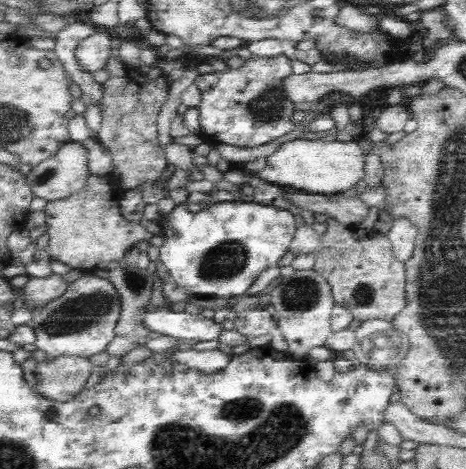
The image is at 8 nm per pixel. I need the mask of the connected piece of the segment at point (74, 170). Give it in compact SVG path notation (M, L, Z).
M70 141L54 156L33 166L21 177L23 183L29 186L33 198L42 198L51 204L79 191L88 174L84 148Z

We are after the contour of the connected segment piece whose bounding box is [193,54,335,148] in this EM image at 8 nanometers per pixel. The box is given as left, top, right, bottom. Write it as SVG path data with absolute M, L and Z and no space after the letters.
M283 54L275 58L252 55L238 68L228 67L226 70L198 75L193 85L200 93L200 102L196 106L200 136L205 141L226 146L254 148L296 130L302 130L302 134L332 131L335 123L330 116L312 118L312 122L306 126L294 120L296 104L284 89L284 82L293 74L290 65L291 60Z

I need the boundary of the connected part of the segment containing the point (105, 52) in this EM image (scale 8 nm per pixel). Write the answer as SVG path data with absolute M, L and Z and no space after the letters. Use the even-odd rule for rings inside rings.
M105 33L94 34L82 40L74 55L79 68L88 74L94 74L96 70L102 70L106 59L111 54L111 36Z

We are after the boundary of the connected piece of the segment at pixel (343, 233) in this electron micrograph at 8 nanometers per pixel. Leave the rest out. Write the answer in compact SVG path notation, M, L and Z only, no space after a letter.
M228 170L223 173L225 185L237 185L240 182L252 182L256 188L254 203L264 206L275 206L282 210L290 211L295 218L295 231L289 250L295 257L309 255L314 258L314 272L322 275L330 285L333 302L353 312L356 320L382 319L391 321L403 307L403 294L405 287L405 262L399 260L392 249L388 234L380 234L377 231L358 234L354 224L343 223L337 218L329 217L327 229L317 231L308 225L301 215L302 210L297 206L286 202L276 191L284 188L268 183L256 174L239 170Z

